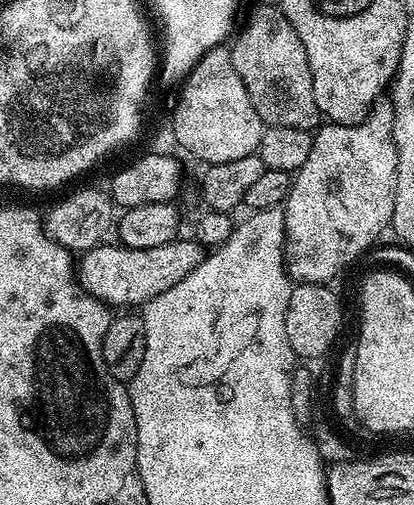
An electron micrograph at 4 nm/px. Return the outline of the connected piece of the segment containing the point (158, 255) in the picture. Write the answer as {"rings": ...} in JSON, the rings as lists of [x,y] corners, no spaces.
{"rings":[[[177,239],[162,243],[162,247],[131,249],[119,243],[101,243],[87,250],[78,261],[78,280],[89,297],[103,301],[109,307],[142,307],[150,299],[170,291],[174,283],[182,283],[204,261],[205,246],[195,239]]]}

